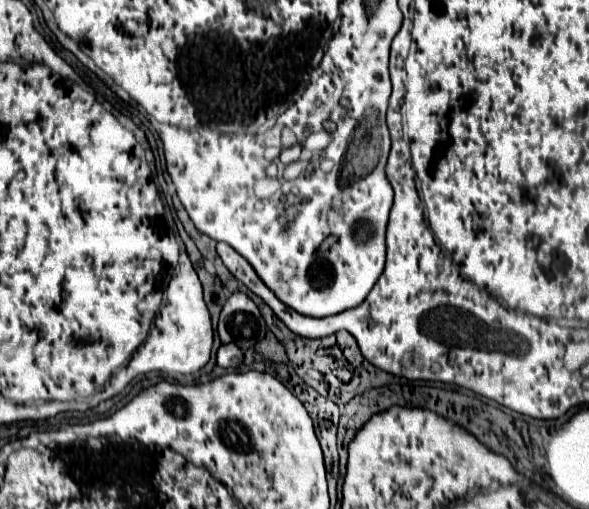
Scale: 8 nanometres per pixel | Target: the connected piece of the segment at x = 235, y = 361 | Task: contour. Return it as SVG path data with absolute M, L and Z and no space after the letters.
M221 344L217 350L217 364L221 368L235 368L243 360L243 352L235 344Z

